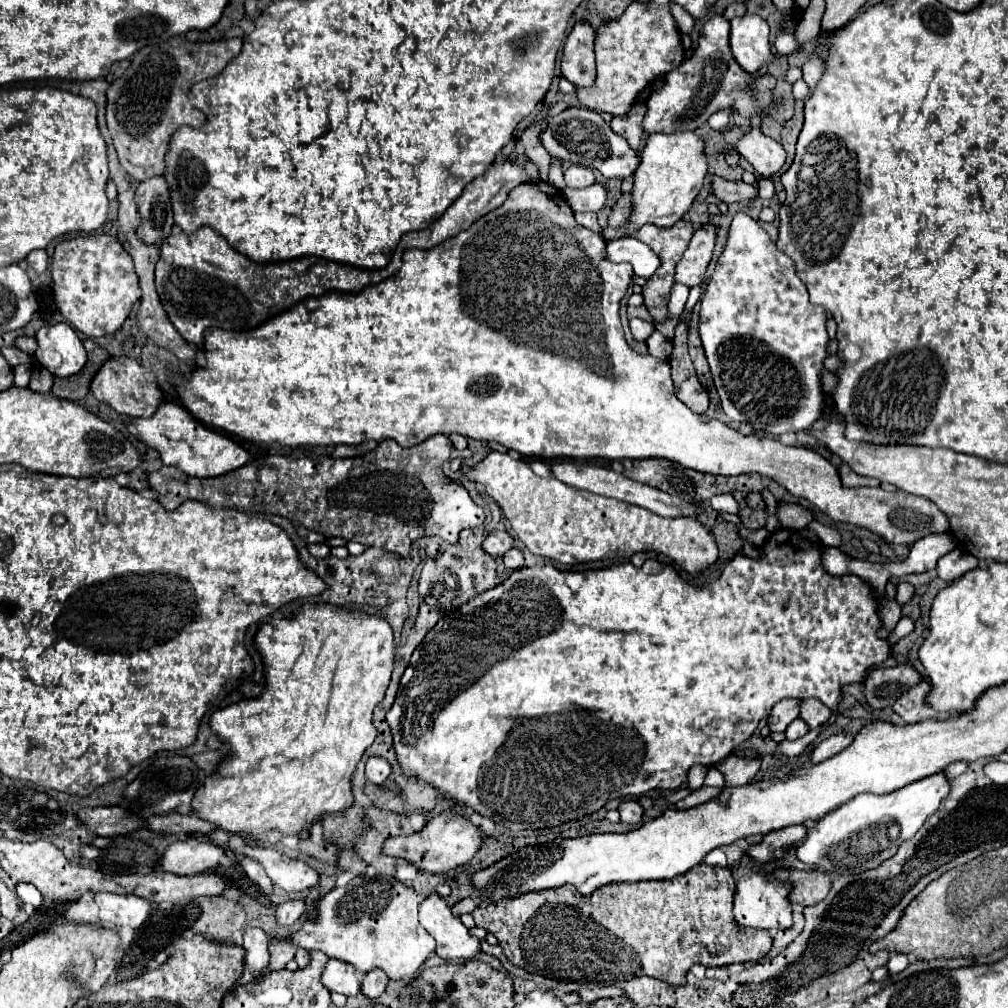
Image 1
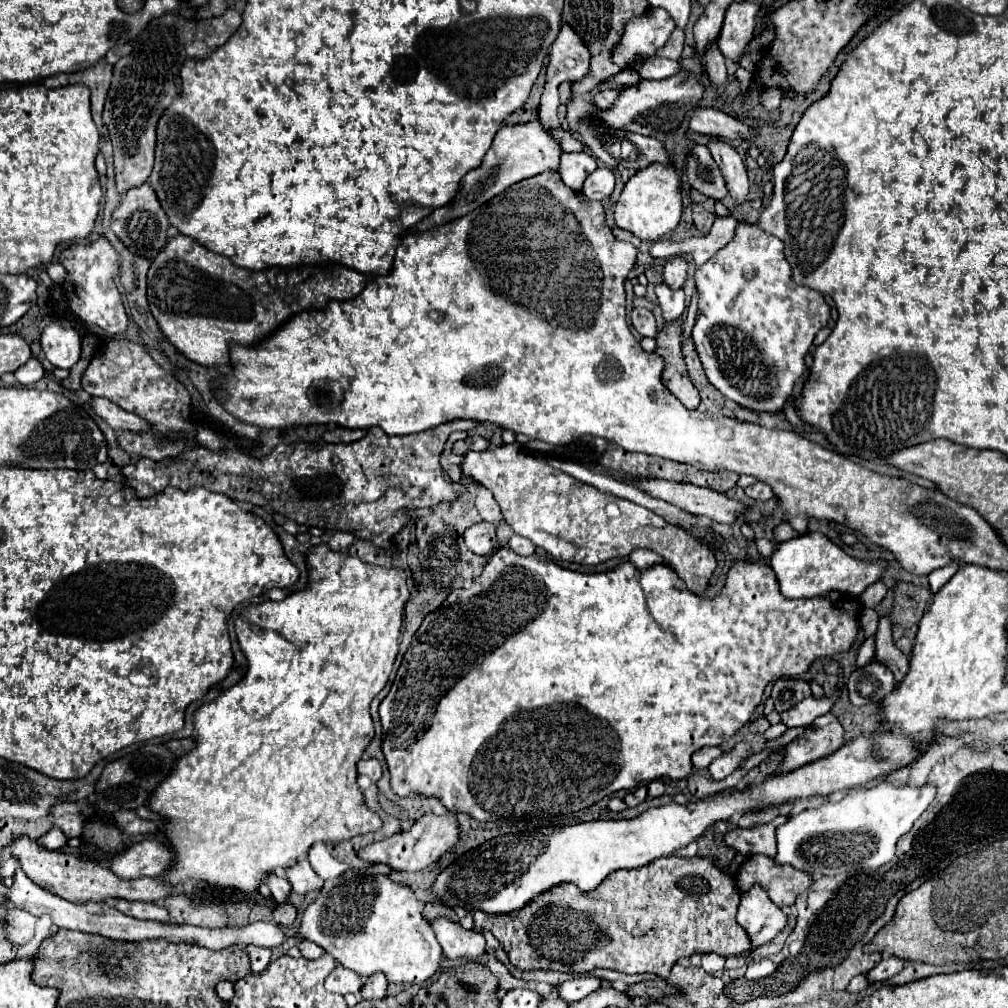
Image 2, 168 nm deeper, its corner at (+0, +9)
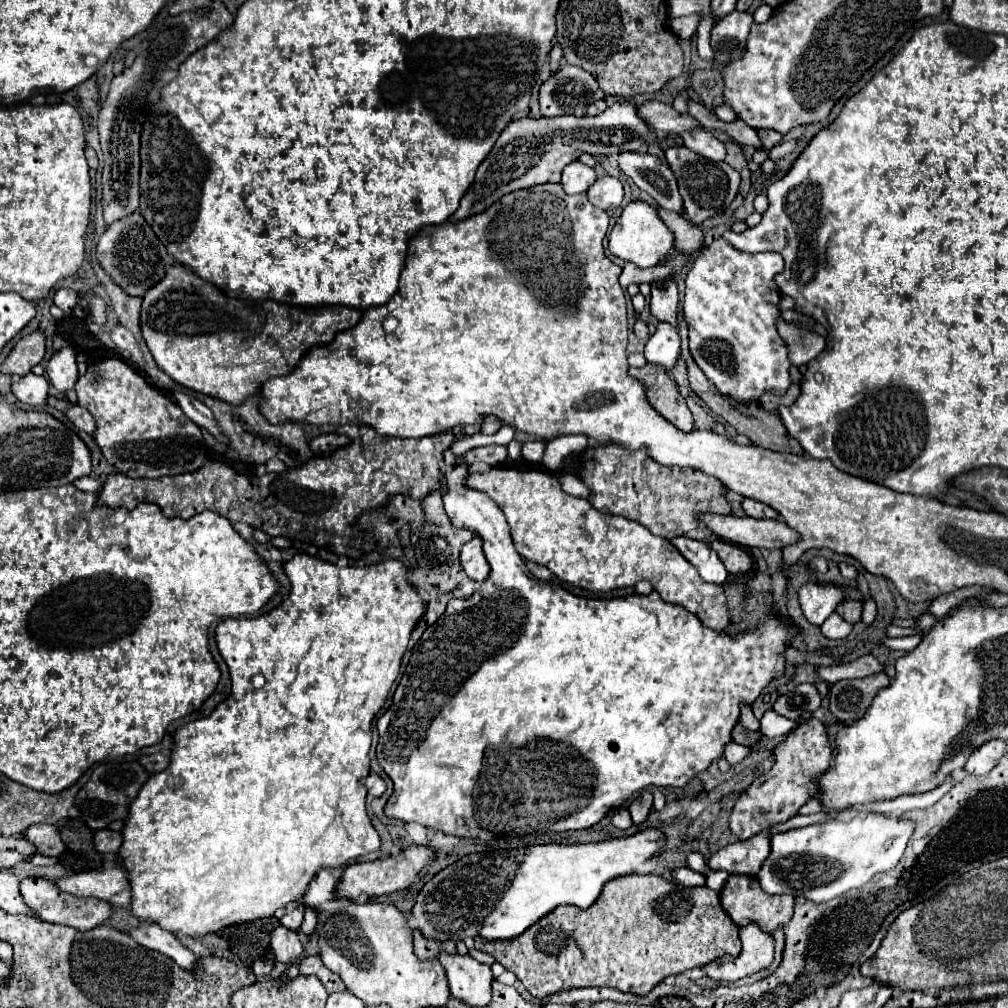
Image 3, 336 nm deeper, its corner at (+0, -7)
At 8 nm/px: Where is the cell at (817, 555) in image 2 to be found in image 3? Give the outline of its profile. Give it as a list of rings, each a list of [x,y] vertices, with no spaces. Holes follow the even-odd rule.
[[[804,584],[798,592],[802,612],[806,620],[814,626],[820,626],[834,610],[836,606],[844,600],[844,594],[836,586],[822,586],[822,584]]]

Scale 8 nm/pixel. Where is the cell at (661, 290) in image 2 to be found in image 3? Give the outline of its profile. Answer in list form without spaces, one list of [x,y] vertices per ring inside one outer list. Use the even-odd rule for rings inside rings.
[[[660,322],[654,336],[648,340],[648,344],[644,348],[644,358],[650,364],[672,370],[678,356],[680,356],[680,340],[678,340],[676,328]]]

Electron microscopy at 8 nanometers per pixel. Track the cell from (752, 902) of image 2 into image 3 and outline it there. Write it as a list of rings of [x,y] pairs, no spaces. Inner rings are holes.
[[[748,924],[740,928],[740,940],[742,940],[742,952],[736,958],[724,956],[722,960],[714,960],[702,968],[710,980],[736,982],[772,964],[774,940],[770,934],[762,932],[756,924]]]

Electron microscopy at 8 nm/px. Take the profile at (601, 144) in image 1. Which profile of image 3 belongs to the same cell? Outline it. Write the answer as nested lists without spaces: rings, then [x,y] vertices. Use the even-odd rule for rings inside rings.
[[[624,152],[618,156],[618,164],[626,176],[630,176],[640,190],[650,194],[658,206],[674,212],[682,212],[682,198],[676,178],[666,162],[660,162],[652,154]]]

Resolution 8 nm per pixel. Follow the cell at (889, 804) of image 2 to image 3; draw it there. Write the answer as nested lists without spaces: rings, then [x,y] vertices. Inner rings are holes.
[[[858,814],[848,822],[828,820],[804,828],[772,834],[772,852],[764,860],[756,880],[760,888],[770,894],[802,896],[810,902],[830,900],[830,858],[834,858],[834,898],[860,888],[872,880],[874,874],[896,868],[904,854],[906,842],[914,830],[910,820],[894,820],[880,814]]]

